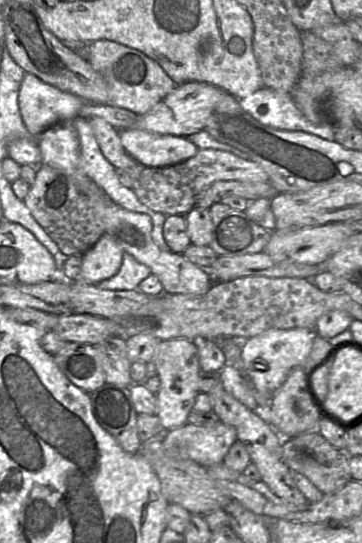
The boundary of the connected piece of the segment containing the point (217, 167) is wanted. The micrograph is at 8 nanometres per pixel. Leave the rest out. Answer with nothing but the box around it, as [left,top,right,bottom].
[86,117,269,216]

